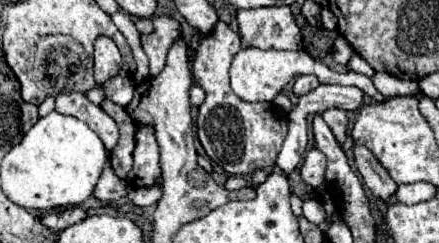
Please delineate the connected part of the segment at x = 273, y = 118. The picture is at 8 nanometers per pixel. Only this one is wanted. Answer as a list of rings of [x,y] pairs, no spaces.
[[[219,20],[211,34],[207,34],[193,59],[193,78],[205,90],[205,102],[199,106],[197,132],[207,156],[233,176],[245,176],[255,170],[269,170],[275,166],[281,144],[287,136],[287,112],[271,102],[243,102],[229,86],[229,66],[233,56],[241,50],[241,38],[223,20]]]

